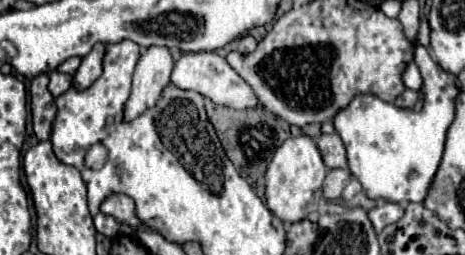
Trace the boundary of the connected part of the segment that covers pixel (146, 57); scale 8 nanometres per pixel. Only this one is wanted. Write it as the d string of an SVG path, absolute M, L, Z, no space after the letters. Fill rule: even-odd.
M149 47L143 51L133 73L133 91L125 103L125 121L137 119L145 109L157 105L161 91L169 85L171 71L173 59L167 47Z

